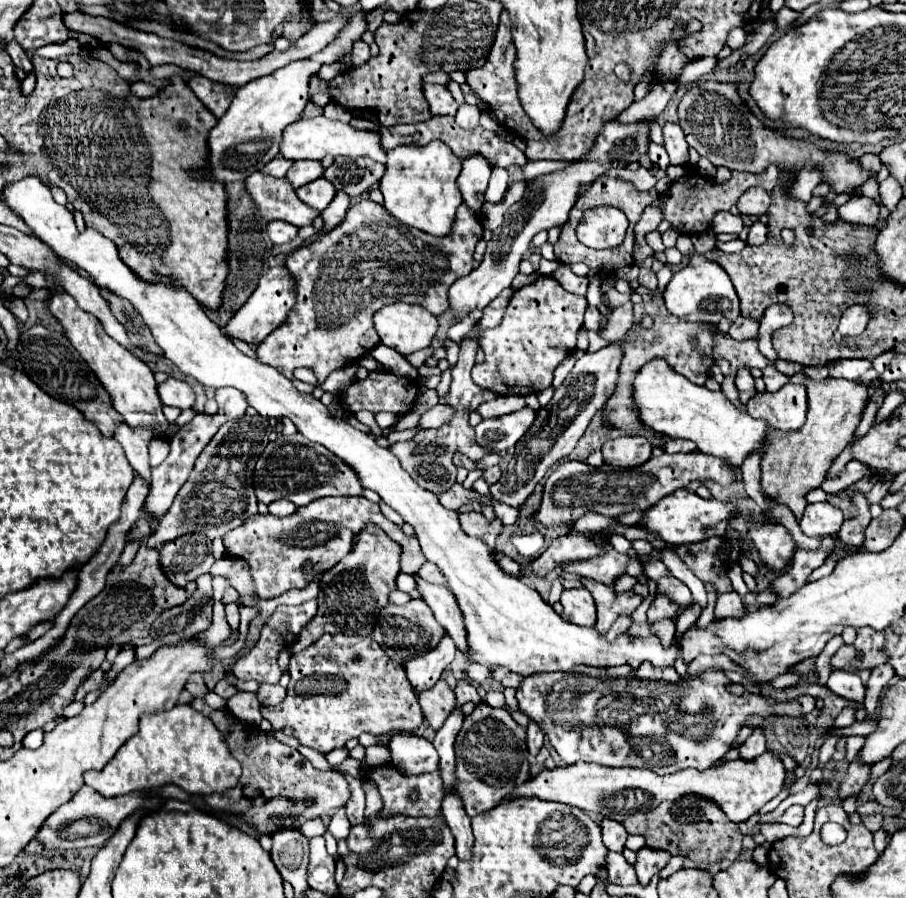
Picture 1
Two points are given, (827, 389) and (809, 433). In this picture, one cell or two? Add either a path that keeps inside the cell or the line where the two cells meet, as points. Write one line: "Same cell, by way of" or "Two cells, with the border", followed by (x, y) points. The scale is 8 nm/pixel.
Same cell, by way of (820, 413)

